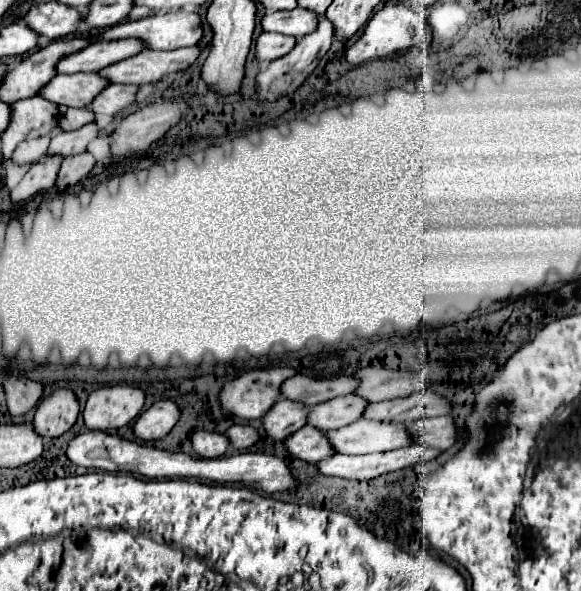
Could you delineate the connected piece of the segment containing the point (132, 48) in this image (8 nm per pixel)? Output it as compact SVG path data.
M94 42L86 48L68 54L58 60L58 74L76 74L76 72L98 72L114 62L130 58L144 50L142 42Z

